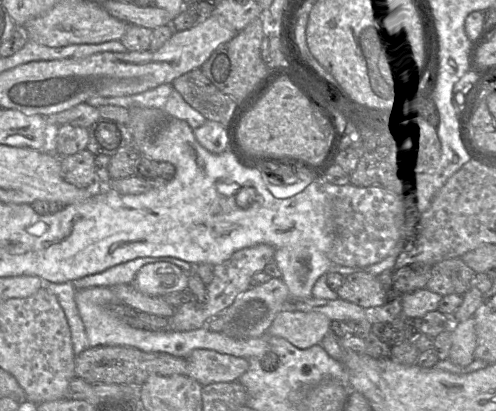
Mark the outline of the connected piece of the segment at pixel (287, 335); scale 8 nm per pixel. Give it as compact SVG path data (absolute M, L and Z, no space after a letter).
M282 310L279 312L266 335L284 338L300 349L320 344L331 331L332 320L318 312Z

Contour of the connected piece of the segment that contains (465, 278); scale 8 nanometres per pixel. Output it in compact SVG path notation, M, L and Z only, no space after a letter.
M462 257L451 258L436 264L435 272L427 288L442 296L449 294L464 295L472 287L476 272Z

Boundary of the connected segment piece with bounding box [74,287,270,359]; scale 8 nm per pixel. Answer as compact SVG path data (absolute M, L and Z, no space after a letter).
M91 287L76 290L74 300L91 347L124 345L144 352L168 353L186 357L195 349L208 349L221 354L250 358L270 351L266 335L251 339L235 339L223 332L213 332L206 326L189 331L150 331L127 324L131 307L123 304L110 287Z

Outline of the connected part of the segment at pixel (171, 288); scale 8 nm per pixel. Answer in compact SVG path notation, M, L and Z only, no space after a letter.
M151 263L138 271L132 285L144 294L162 297L174 292L187 291L188 274L171 263Z

